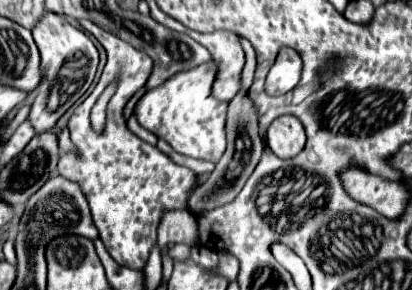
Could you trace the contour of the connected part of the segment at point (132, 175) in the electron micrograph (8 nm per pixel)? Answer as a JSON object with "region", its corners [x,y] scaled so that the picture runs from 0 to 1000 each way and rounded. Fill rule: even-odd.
{"region":[[[194,66],[189,79],[248,148],[262,183],[262,217],[252,231],[252,266],[243,266],[218,334],[209,334],[184,369],[180,397],[165,417],[170,479],[194,514],[194,541],[150,534],[141,597],[150,610],[165,610],[165,624],[194,631],[194,652],[218,707],[228,776],[272,893],[286,914],[345,928],[359,900],[364,859],[379,838],[379,790],[393,734],[403,721],[451,721],[451,693],[466,652],[476,645],[476,603],[461,583],[427,569],[408,534],[383,521],[383,507],[330,479],[311,452],[306,417],[296,403],[296,376],[311,341],[354,286],[369,245],[369,203],[340,169],[320,162],[311,141],[252,107],[214,66]],[[277,266],[291,266],[291,293],[282,328],[262,355],[252,452],[233,459],[218,431],[218,383],[252,300]]]}

